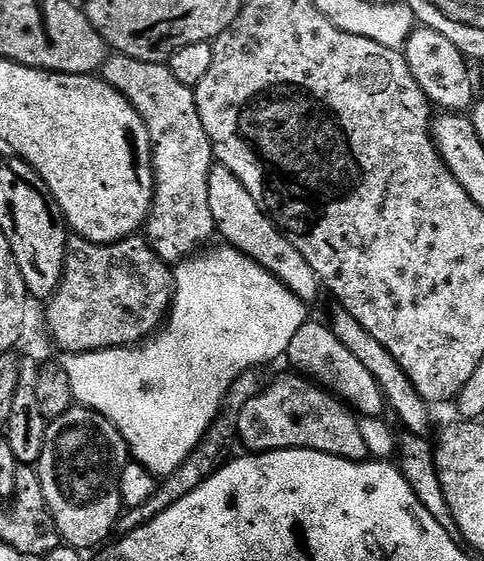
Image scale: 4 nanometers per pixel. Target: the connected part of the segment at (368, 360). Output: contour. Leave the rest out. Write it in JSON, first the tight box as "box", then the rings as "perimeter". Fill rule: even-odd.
{"box":[329,307,432,438],"perimeter":[[[335,307],[332,311],[329,328],[333,335],[337,335],[338,341],[366,367],[369,375],[377,379],[386,408],[395,412],[396,419],[404,425],[402,428],[408,433],[426,438],[431,429],[432,406],[417,391],[417,387],[413,387],[409,375],[401,371],[401,365],[393,359],[393,355],[389,355],[389,351],[385,351],[385,347],[381,347],[381,343],[377,343],[377,339],[373,339],[373,335],[369,335],[369,331],[365,331],[365,327],[361,327],[361,323],[357,323],[357,319],[353,319],[353,315],[349,315],[349,311],[341,307]]]}

